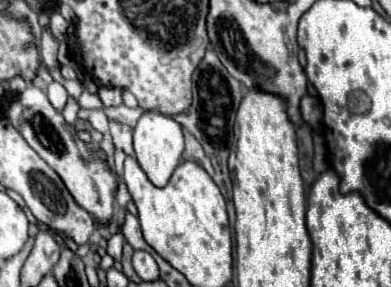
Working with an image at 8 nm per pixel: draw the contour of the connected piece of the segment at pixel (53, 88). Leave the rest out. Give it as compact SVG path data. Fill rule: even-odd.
M53 81L53 83L49 85L49 89L47 89L47 97L49 97L51 105L53 105L59 113L63 113L65 105L67 105L67 99L69 99L69 93L65 91L65 87Z

